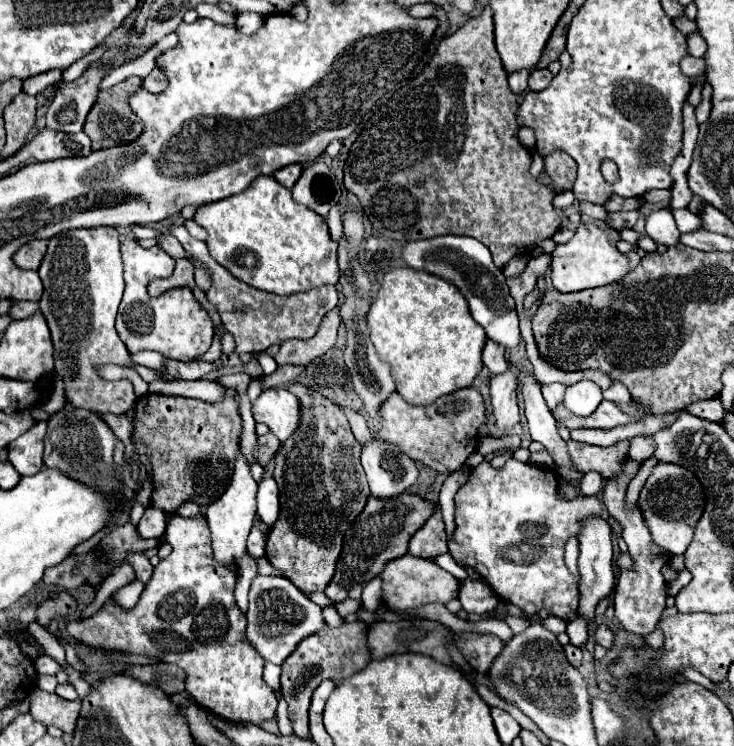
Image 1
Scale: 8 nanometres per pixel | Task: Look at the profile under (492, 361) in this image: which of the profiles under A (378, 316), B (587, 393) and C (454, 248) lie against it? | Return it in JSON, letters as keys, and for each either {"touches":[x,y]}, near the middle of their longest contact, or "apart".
{"A":{"touches":[481,353]},"B":"apart","C":{"touches":[498,343]}}

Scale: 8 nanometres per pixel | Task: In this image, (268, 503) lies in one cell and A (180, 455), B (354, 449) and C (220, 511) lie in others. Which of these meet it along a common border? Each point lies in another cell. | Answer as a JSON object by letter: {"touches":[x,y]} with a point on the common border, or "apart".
{"A":"apart","B":{"touches":[278,499]},"C":{"touches":[255,500]}}

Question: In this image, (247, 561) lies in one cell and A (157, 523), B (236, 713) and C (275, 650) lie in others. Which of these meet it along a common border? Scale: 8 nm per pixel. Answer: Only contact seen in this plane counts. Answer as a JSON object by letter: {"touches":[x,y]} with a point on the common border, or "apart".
{"A":"apart","B":{"touches":[234,592]},"C":{"touches":[248,592]}}

